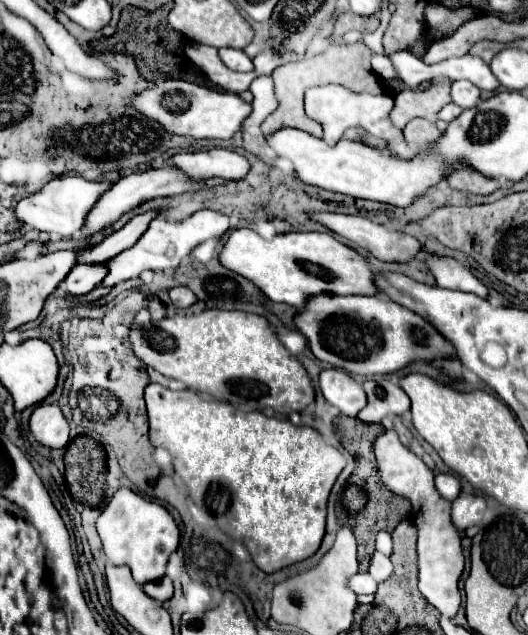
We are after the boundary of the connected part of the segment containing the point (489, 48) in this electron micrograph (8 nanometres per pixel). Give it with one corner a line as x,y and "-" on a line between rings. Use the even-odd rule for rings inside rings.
480,41
480,43
476,43
472,49
470,49
470,53
472,55
478,55
478,57
482,57
486,63
490,63
492,61
492,57
496,55
496,53
500,53
502,49
506,49
506,47
512,47
512,45
506,45
506,43
492,43
492,41

